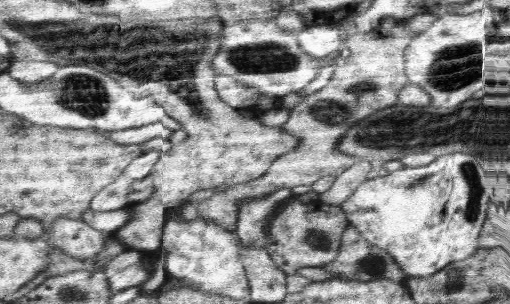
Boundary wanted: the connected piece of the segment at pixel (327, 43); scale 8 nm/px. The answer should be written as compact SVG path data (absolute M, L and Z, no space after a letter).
M329 22L313 26L307 25L297 35L297 42L305 54L331 55L341 45L341 34L339 34L339 29L329 25Z

